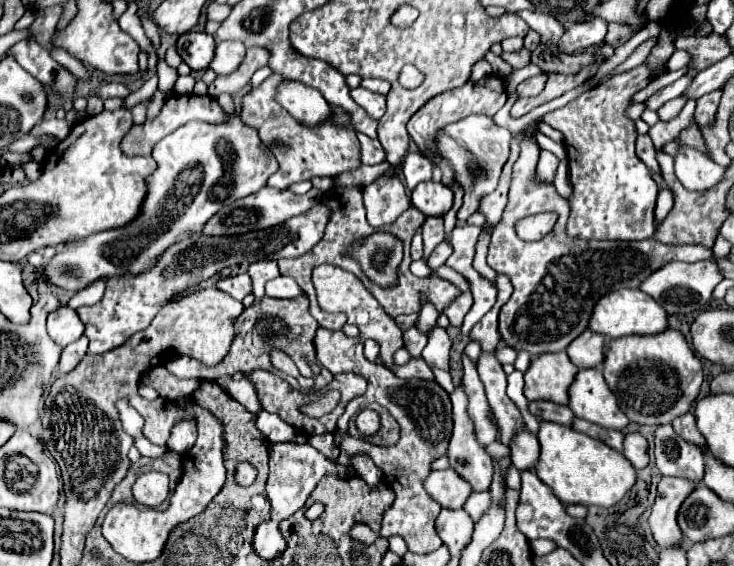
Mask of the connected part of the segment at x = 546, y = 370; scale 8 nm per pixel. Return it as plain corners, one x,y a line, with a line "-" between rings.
565,351
543,353
535,357
525,371
523,395
529,401
553,401
567,403
567,389
579,369
569,361

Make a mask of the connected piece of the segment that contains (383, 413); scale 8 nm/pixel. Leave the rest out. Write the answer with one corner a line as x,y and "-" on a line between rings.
371,403
369,409
377,411
377,413
379,413
379,421
381,421
381,429
379,429
375,435
371,435
369,439
371,439
375,445
379,445
379,443
381,443
381,445
393,445
400,437
400,429
399,425
397,425
397,421
389,415
387,409
383,409
383,407
377,405
377,403

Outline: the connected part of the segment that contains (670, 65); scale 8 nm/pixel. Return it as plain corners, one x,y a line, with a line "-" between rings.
675,51
667,59
667,71
677,71
681,67
687,67
687,63
689,63
689,53
687,51

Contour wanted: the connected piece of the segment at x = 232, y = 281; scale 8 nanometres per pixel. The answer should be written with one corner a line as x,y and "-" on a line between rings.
247,273
235,277
221,277
219,283
215,283
215,287
229,293
237,301
243,301
243,297
251,291
251,279

